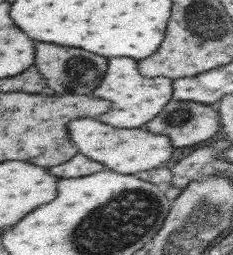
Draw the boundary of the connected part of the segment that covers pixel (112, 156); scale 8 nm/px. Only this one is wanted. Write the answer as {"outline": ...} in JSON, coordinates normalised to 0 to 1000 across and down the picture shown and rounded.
{"outline":[[[322,467],[296,490],[305,553],[339,576],[339,600],[442,639],[498,678],[588,686],[605,671],[691,659],[742,624],[742,565],[717,529],[674,529],[622,502],[494,506],[416,467]]]}

